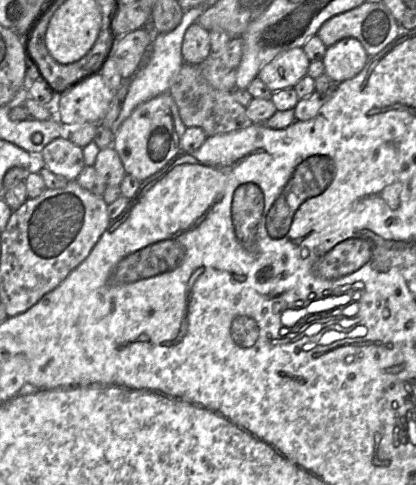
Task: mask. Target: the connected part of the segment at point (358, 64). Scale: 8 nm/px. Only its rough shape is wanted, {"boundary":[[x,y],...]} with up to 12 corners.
{"boundary":[[355,38],[327,47],[324,73],[334,83],[355,77],[369,56]]}

